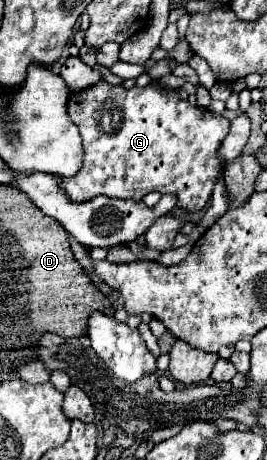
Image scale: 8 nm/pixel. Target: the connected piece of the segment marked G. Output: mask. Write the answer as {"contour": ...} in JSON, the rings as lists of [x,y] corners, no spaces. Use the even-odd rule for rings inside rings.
{"contour":[[[105,79],[87,89],[73,91],[67,101],[67,111],[71,121],[79,127],[83,139],[83,165],[73,177],[51,177],[73,203],[81,203],[97,195],[141,201],[151,191],[159,191],[161,195],[175,193],[177,205],[187,211],[199,211],[209,201],[215,177],[223,167],[217,159],[217,147],[229,131],[229,119],[179,99],[177,91],[167,91],[159,83],[123,89],[119,85],[109,85]]]}

